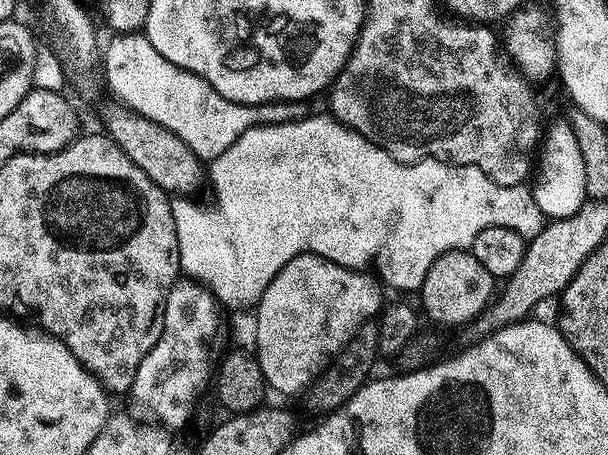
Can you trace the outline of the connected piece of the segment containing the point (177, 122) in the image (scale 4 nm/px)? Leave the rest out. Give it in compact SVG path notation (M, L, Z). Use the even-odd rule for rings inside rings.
M121 33L108 47L106 44L105 83L115 90L116 97L123 102L122 106L126 110L149 123L158 123L160 127L171 131L200 161L210 161L225 153L225 149L229 149L229 145L233 145L233 141L237 141L237 137L241 137L241 133L245 133L251 127L264 123L292 123L294 119L306 119L309 114L308 104L303 101L261 103L257 107L246 107L244 103L229 101L221 97L221 93L217 93L201 77L165 61L165 57L161 57L161 53L153 49L153 45L143 33Z

